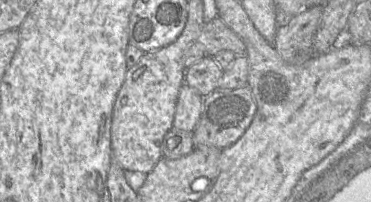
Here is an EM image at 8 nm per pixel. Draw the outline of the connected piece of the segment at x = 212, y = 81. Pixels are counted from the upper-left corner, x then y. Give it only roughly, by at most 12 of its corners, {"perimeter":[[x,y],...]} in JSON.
{"perimeter":[[211,56],[187,69],[185,83],[207,96],[223,71]]}

